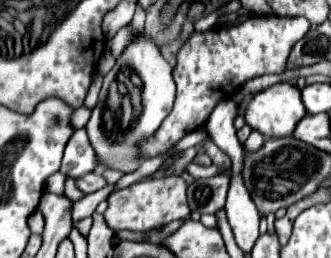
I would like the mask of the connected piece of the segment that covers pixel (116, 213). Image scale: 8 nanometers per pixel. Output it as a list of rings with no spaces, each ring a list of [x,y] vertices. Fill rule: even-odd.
[[[162,176],[152,180],[146,178],[120,192],[110,194],[104,220],[114,232],[120,232],[120,230],[146,232],[162,224],[170,224],[172,220],[184,220],[188,214],[190,214],[190,208],[186,202],[186,180],[182,176]]]

